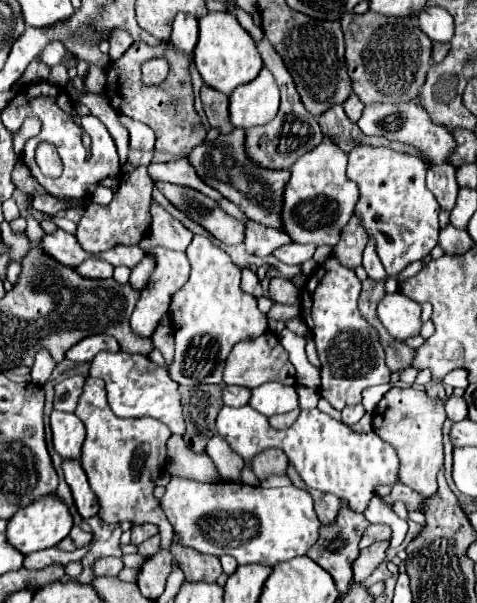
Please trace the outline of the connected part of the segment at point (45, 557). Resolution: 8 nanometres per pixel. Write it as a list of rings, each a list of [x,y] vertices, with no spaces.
[[[48,548],[48,550],[40,550],[40,552],[26,554],[22,566],[24,568],[30,568],[30,570],[36,570],[36,568],[46,568],[46,566],[50,566],[54,562],[68,564],[72,560],[82,560],[86,552],[88,552],[88,548],[76,548],[74,552],[62,552],[58,548]]]

